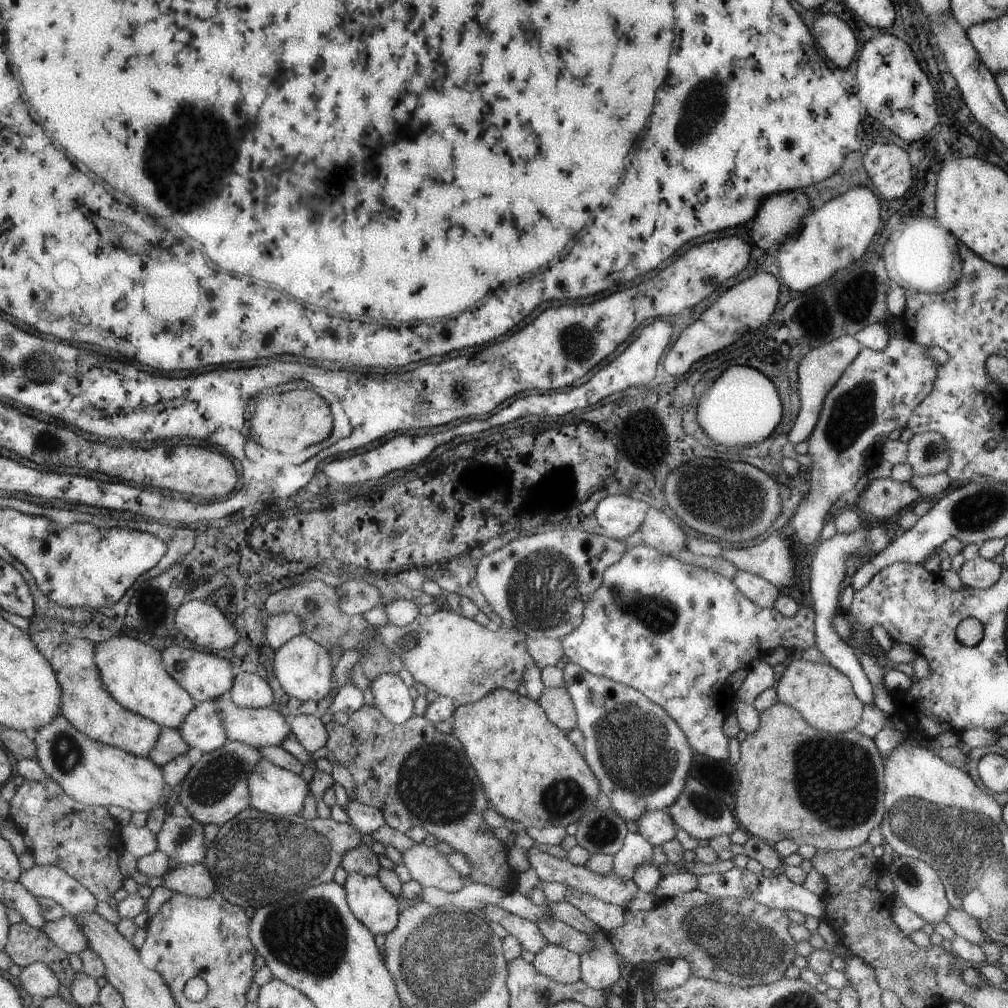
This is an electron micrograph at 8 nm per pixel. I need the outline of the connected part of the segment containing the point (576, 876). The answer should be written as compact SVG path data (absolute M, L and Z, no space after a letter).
M534 847L527 849L527 860L540 882L563 884L565 887L579 890L579 892L593 896L593 898L605 903L625 907L638 894L637 886L632 879L621 879L613 872L607 875L597 875L587 870L584 865L573 866L567 860L554 858L552 855L540 852Z

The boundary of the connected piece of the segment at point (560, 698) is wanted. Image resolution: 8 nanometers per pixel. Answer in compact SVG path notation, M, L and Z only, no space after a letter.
M544 688L536 702L558 730L567 734L576 728L575 708L564 688Z

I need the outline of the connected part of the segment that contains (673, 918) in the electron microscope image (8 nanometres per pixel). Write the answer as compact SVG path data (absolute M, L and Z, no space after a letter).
M694 889L690 892L678 895L677 897L658 902L656 908L649 911L632 912L625 910L623 917L623 925L615 928L615 930L607 934L607 936L609 937L610 944L613 946L614 952L623 958L623 964L629 964L631 966L637 966L637 964L641 963L649 963L653 965L658 961L683 958L687 962L687 964L689 964L690 972L692 973L693 977L700 977L725 985L736 985L737 987L750 988L756 985L769 985L770 983L780 980L782 977L784 977L786 969L790 965L792 965L793 959L796 955L795 942L788 934L788 927L790 926L790 921L789 918L787 918L786 912L778 909L766 908L765 906L762 906L761 904L758 904L757 902L754 902L750 899L715 899L709 897L707 894L702 894L700 891Z

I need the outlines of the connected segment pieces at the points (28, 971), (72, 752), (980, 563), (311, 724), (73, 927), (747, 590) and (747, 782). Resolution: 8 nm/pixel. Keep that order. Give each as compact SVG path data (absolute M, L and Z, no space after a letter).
M32 963L21 969L18 976L20 985L33 1001L58 994L58 979L42 963Z
M61 714L43 729L36 731L33 743L35 760L47 777L50 777L68 796L84 806L111 806L129 812L153 811L166 802L162 796L166 784L163 774L149 758L134 756L113 746L94 742L80 734Z
M977 556L963 563L957 575L963 587L987 589L999 580L1001 572L1002 567L999 564Z
M299 714L288 726L293 736L310 754L326 745L328 735L324 725L312 715Z
M65 915L57 921L46 922L41 930L48 940L51 940L67 955L79 955L88 948L87 940L80 925L70 915Z
M738 570L732 582L748 600L761 609L774 609L774 603L780 596L779 590L763 578Z
M781 702L773 704L764 712L758 714L760 726L759 729L752 734L746 736L739 745L739 761L733 765L739 780L736 787L734 799L735 809L734 818L738 826L748 835L762 839L768 845L775 845L779 840L790 839L798 846L811 845L815 849L820 850L848 850L867 841L869 832L874 827L879 827L884 814L884 793L886 786L884 784L884 763L881 754L877 751L875 744L871 738L858 734L854 729L841 733L825 733L803 721L803 718L790 707L783 705Z

